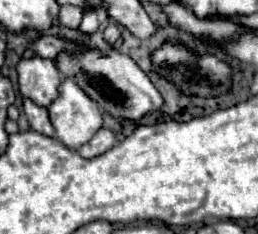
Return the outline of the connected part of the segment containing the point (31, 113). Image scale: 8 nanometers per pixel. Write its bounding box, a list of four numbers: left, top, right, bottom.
[24,99,54,137]

